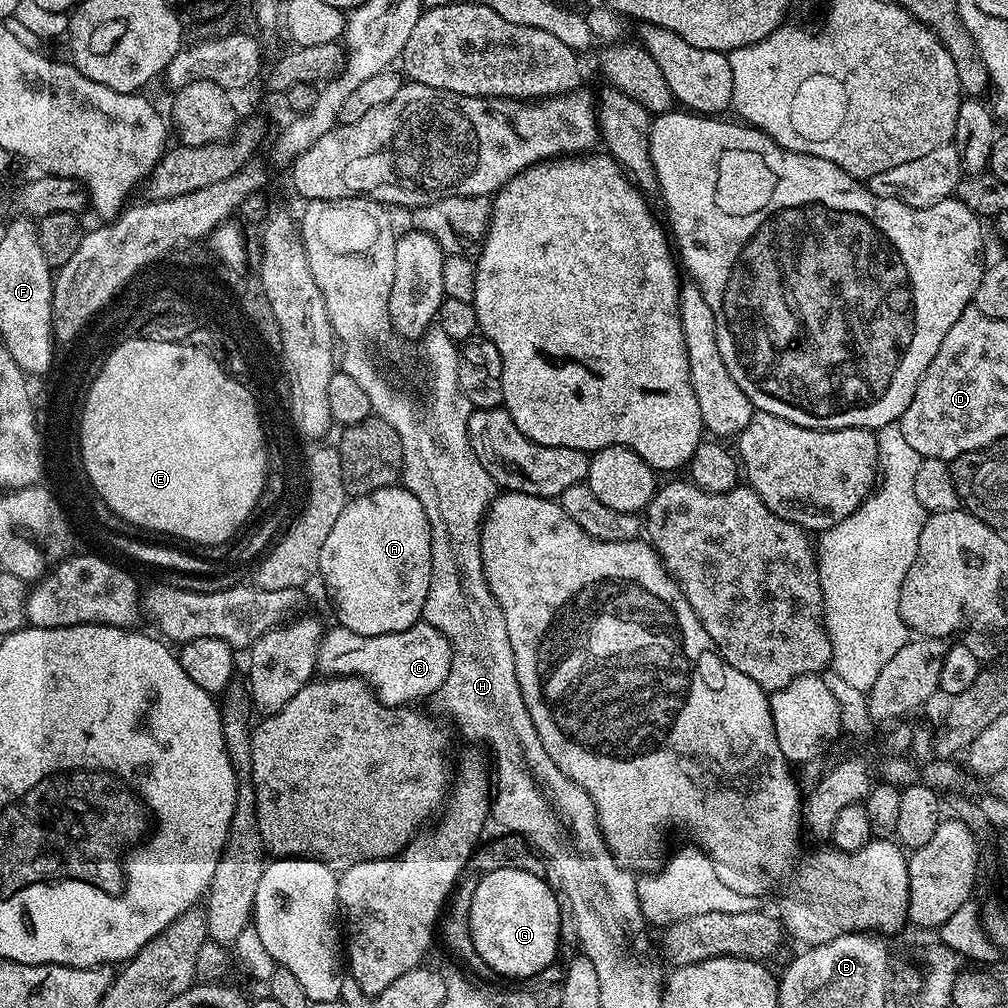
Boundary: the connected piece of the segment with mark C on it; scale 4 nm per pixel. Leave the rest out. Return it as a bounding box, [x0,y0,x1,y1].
[316,620,452,707]

